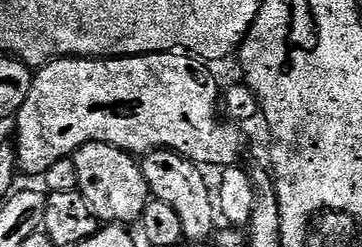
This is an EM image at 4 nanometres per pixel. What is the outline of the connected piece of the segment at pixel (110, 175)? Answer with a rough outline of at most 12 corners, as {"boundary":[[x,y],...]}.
{"boundary":[[111,144],[72,159],[99,221],[131,226],[152,197],[141,163]]}

